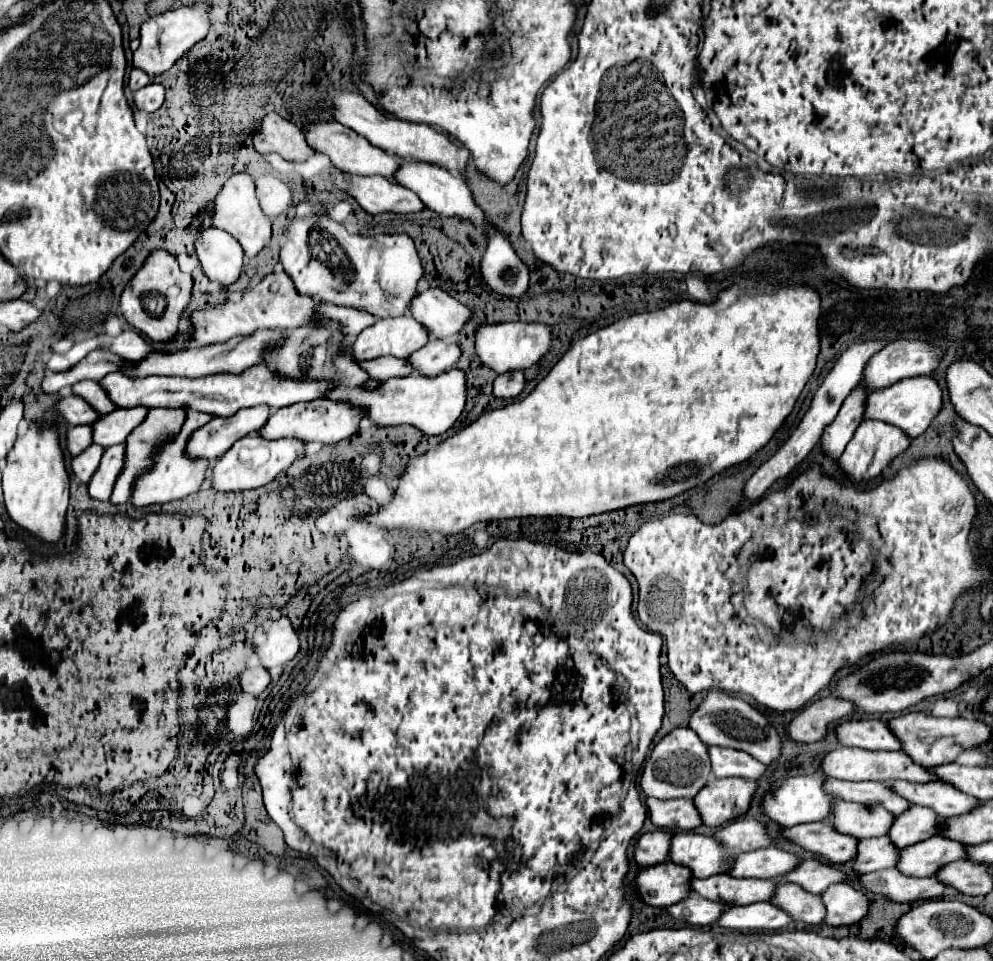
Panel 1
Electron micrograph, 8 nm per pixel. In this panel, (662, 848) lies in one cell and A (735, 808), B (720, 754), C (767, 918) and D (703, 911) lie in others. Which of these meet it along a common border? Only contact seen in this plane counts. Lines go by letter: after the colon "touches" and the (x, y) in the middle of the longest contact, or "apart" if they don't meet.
A: apart
B: apart
C: apart
D: apart

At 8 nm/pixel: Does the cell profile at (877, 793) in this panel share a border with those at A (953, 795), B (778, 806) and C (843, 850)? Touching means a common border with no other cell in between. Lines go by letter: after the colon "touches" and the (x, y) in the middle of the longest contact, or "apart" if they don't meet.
A: touches (900, 794)
B: touches (827, 790)
C: apart

